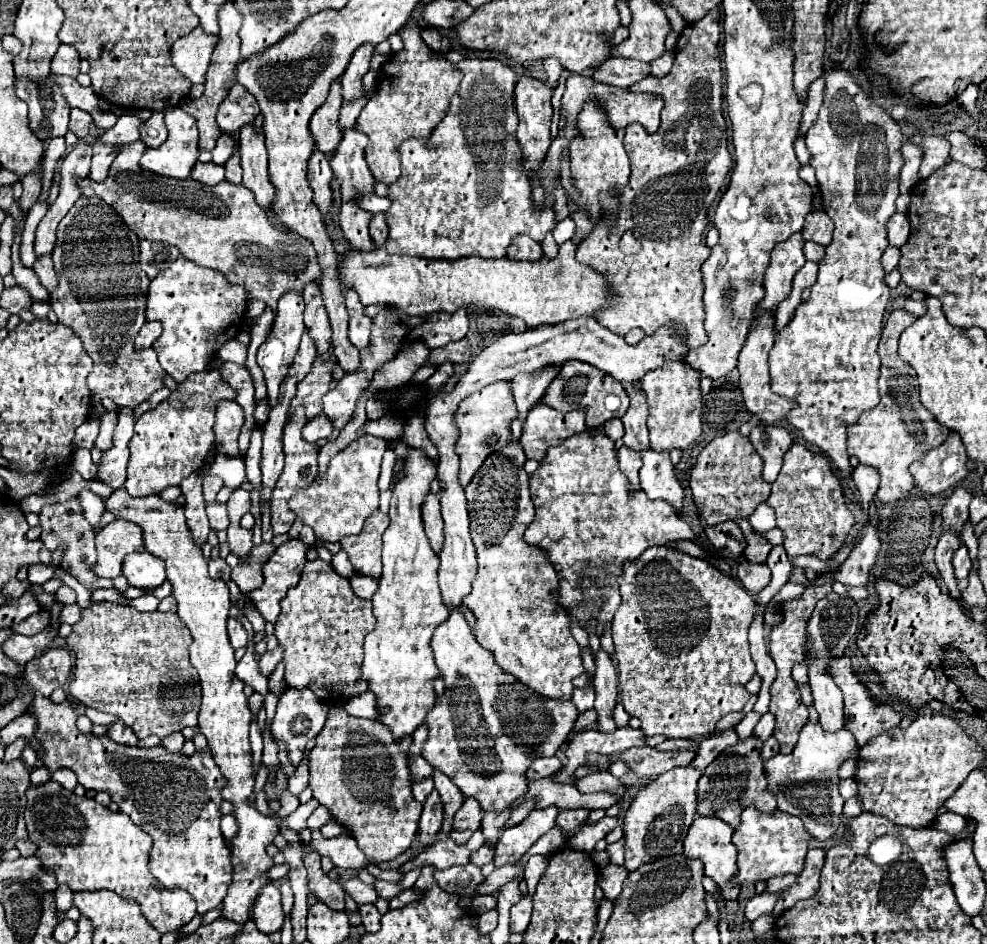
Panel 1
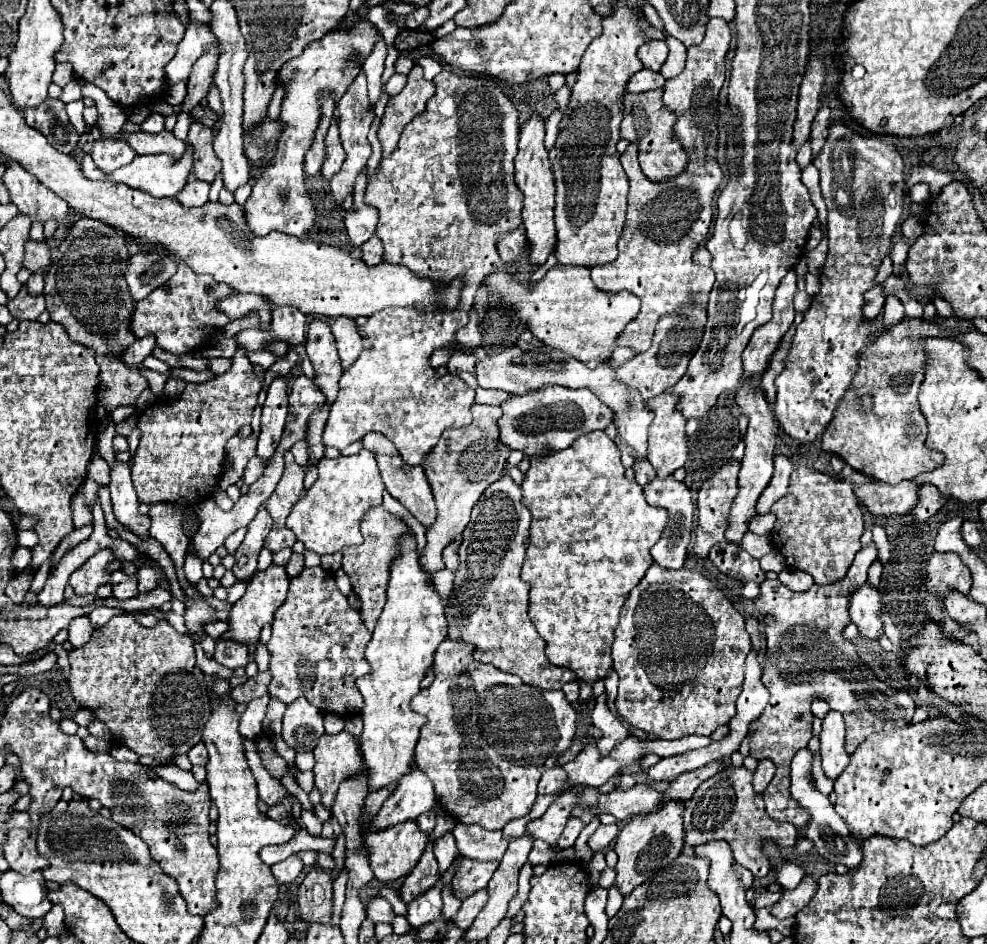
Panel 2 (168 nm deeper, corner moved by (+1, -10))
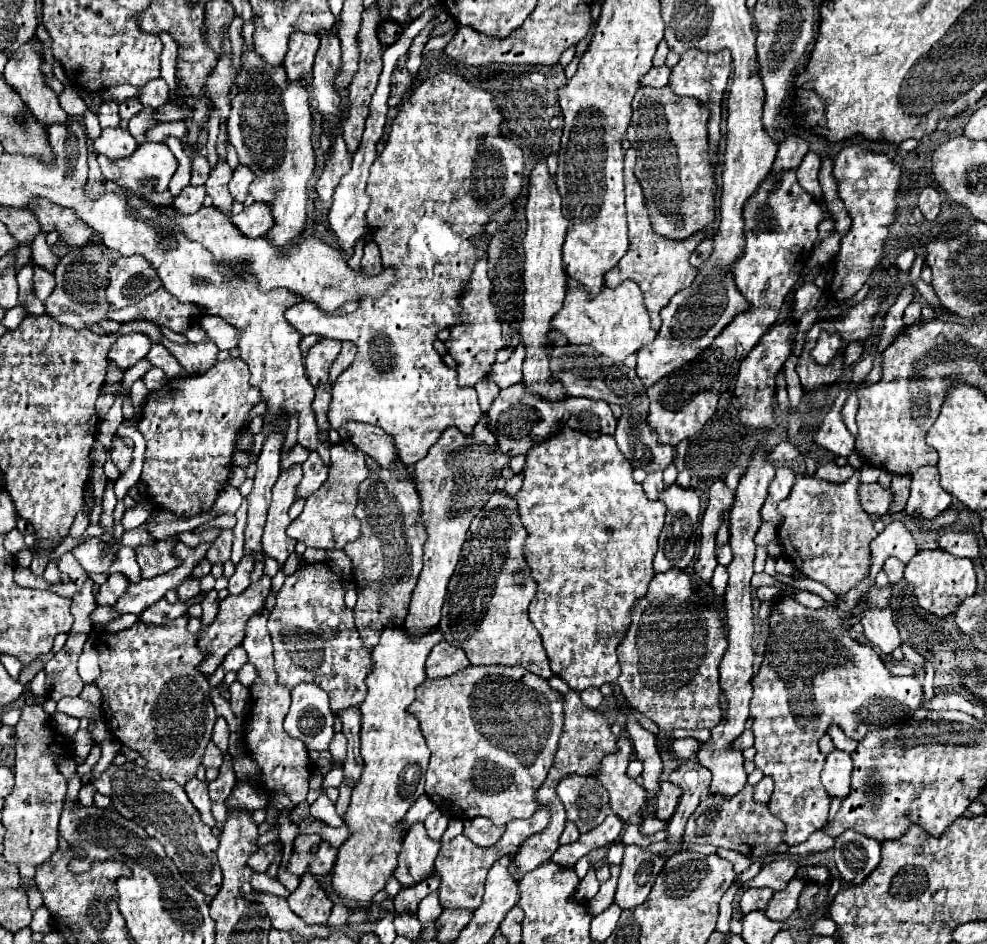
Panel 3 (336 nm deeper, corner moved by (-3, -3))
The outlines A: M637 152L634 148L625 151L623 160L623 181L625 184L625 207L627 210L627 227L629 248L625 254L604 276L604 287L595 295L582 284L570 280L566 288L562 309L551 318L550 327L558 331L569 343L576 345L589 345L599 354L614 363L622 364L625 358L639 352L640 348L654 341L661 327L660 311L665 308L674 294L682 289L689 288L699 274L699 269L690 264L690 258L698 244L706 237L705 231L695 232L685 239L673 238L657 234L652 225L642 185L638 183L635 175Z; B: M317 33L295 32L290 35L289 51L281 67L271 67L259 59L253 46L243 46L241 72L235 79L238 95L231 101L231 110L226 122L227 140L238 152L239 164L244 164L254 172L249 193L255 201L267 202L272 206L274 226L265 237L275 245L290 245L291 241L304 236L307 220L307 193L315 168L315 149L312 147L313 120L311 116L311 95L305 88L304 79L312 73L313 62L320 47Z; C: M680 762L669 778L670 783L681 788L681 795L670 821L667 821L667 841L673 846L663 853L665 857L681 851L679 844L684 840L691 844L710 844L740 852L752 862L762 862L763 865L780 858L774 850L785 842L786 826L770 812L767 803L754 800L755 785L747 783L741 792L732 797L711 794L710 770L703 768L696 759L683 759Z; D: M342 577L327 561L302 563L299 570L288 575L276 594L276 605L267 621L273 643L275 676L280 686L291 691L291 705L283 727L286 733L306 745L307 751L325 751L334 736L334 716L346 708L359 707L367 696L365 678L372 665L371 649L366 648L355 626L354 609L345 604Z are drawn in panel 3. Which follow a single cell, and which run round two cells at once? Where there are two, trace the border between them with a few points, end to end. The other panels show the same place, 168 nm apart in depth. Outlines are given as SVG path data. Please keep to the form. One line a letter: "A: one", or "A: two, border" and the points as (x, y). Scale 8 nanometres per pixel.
A: two, border (604, 285), (613, 288), (625, 279), (631, 279), (641, 289), (650, 325), (657, 330)
B: two, border (282, 66), (285, 76), (290, 82), (302, 81)
C: two, border (709, 793), (706, 793), (699, 800), (697, 806), (688, 816), (682, 835), (683, 839)
D: two, border (291, 691), (302, 682), (315, 683), (327, 693), (328, 707), (335, 713)

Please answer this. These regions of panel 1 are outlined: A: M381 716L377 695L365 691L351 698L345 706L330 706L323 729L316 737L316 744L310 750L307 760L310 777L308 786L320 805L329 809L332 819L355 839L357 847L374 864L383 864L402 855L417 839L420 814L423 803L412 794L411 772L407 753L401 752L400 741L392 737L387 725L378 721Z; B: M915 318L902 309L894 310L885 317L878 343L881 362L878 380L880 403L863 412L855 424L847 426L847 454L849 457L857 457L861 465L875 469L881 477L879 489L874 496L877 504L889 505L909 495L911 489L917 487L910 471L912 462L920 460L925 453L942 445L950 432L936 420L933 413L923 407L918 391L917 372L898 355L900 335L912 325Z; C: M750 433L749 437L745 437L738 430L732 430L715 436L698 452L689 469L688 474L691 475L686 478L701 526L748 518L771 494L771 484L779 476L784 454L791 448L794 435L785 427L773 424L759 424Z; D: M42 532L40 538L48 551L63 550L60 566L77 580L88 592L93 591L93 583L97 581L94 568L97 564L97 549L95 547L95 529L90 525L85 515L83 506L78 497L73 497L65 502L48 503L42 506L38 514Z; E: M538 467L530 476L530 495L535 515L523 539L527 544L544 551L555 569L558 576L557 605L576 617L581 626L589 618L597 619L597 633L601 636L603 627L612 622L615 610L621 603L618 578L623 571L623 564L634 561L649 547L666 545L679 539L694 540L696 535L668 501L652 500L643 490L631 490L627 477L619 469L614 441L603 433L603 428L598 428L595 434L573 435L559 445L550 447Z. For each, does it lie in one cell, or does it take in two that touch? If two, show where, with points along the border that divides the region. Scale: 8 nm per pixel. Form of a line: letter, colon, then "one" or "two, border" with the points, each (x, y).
A: two, border (344, 706), (353, 716), (377, 720)
B: one
C: two, border (748, 437), (754, 450), (762, 460), (761, 475), (770, 484)
D: one
E: one

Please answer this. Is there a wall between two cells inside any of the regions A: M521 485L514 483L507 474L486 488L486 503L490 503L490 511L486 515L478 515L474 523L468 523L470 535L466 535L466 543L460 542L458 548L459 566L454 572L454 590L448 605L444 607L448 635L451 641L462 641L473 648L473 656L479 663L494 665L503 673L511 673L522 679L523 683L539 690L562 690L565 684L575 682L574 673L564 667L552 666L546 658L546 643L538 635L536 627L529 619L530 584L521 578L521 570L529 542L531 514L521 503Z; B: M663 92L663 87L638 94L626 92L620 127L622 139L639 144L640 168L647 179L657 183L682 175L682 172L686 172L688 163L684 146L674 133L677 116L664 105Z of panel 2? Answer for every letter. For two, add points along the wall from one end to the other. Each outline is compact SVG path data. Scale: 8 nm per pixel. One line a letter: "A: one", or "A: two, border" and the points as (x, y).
A: one
B: one

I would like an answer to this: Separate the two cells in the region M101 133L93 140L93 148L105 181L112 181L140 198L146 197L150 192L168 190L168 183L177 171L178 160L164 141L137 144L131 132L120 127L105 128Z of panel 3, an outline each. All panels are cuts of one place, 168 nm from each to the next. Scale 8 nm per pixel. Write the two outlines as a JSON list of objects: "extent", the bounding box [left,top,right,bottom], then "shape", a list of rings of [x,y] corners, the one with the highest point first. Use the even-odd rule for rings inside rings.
[{"extent":[93,128,139,160],"shape":[[[105,128],[100,136],[93,140],[95,153],[97,155],[106,156],[109,160],[121,160],[121,158],[129,158],[136,151],[139,144],[127,129]]]},{"extent":[97,142,178,198],"shape":[[[151,142],[139,144],[136,151],[129,158],[121,158],[121,160],[109,160],[106,156],[97,155],[97,162],[104,176],[105,181],[112,181],[125,190],[132,191],[140,198],[146,197],[150,192],[164,192],[168,190],[170,182],[176,168],[178,168],[178,160],[174,154],[170,152],[170,148],[163,142]]]}]

